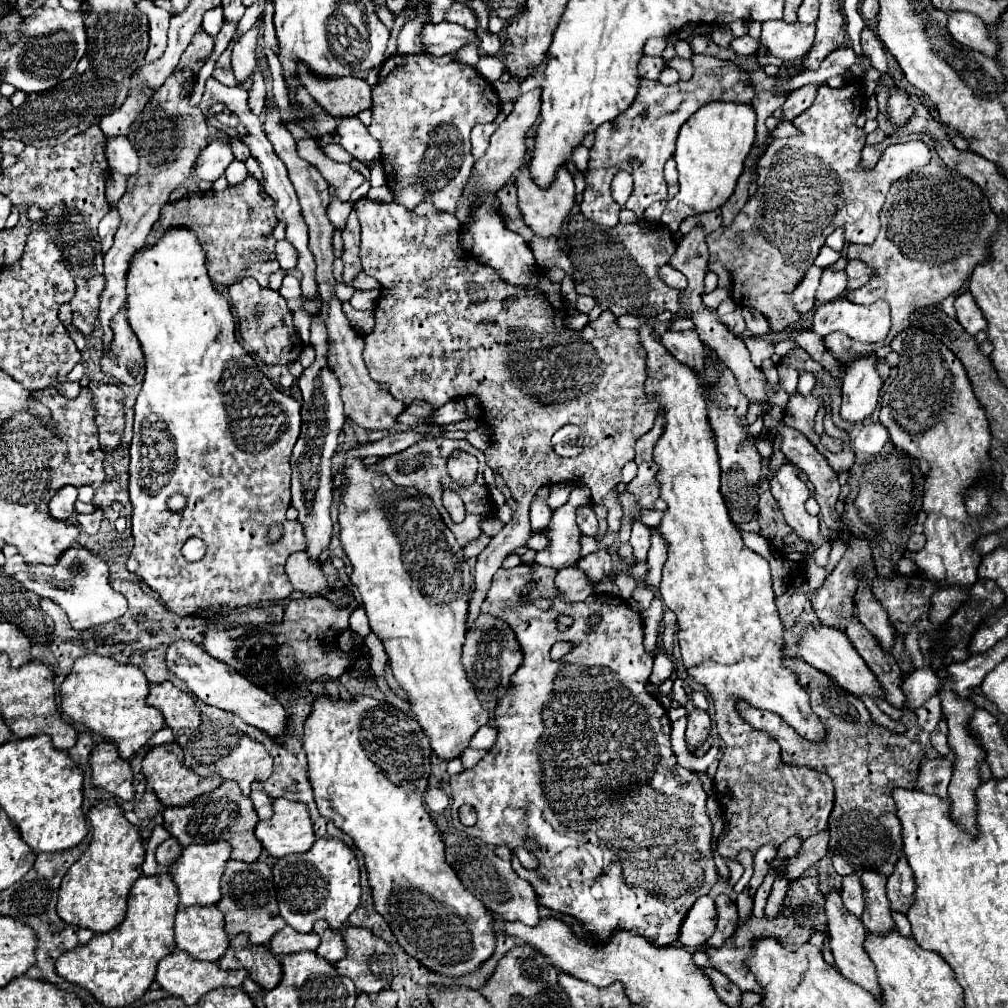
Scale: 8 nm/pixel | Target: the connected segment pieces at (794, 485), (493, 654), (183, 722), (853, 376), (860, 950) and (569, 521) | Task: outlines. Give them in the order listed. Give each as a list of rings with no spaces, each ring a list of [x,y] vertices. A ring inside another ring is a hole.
[[[786,463],[782,467],[782,471],[778,471],[774,479],[770,479],[770,491],[772,491],[774,499],[778,501],[782,513],[786,517],[786,523],[798,533],[800,539],[814,545],[812,555],[816,559],[816,565],[826,567],[832,543],[828,537],[824,537],[820,533],[818,517],[812,517],[804,507],[804,503],[810,497],[810,491],[808,491],[806,483],[802,483],[798,479],[796,465]]]
[[[486,615],[482,619],[486,619],[486,629],[480,629],[476,625],[468,629],[466,645],[464,645],[464,653],[462,653],[462,663],[466,667],[468,679],[472,681],[474,689],[478,693],[478,699],[482,703],[496,705],[506,695],[506,691],[510,687],[510,677],[522,665],[524,653],[522,653],[522,647],[518,643],[514,631],[510,629],[510,625],[506,621],[502,621],[494,615]]]
[[[166,681],[150,689],[148,703],[162,711],[166,725],[174,731],[174,737],[180,747],[184,747],[188,743],[190,733],[196,731],[200,725],[200,709],[194,697]]]
[[[876,353],[850,361],[842,379],[842,417],[862,421],[872,415],[878,405],[882,379],[876,371]]]
[[[834,891],[830,895],[826,895],[826,915],[828,915],[828,929],[830,929],[830,949],[834,953],[836,959],[836,967],[838,971],[852,983],[864,987],[866,991],[870,991],[876,999],[882,997],[882,989],[878,983],[878,975],[876,975],[876,967],[870,961],[866,949],[864,949],[864,939],[866,939],[866,927],[862,925],[862,921],[858,917],[854,917],[852,913],[846,911],[840,893]]]
[[[578,485],[573,489],[570,494],[569,500],[558,507],[558,509],[552,509],[552,519],[550,523],[546,525],[547,537],[549,539],[546,549],[538,551],[536,553],[536,563],[538,565],[546,565],[546,567],[554,567],[554,569],[562,569],[562,567],[568,567],[568,565],[576,565],[580,561],[580,537],[582,533],[576,525],[576,509],[579,506],[587,505],[591,502],[590,490],[583,485]]]

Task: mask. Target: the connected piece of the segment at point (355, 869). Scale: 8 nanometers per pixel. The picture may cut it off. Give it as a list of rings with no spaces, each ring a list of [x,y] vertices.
[[[324,837],[306,853],[286,855],[272,867],[282,919],[300,933],[310,933],[314,921],[326,919],[332,929],[348,919],[360,903],[360,867],[356,853],[340,839]]]

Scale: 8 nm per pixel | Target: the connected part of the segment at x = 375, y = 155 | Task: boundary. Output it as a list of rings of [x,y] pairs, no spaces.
[[[344,117],[338,121],[338,133],[340,133],[340,145],[362,165],[368,169],[374,161],[380,159],[380,145],[374,141],[374,137],[368,133],[368,129],[360,123],[358,117]]]

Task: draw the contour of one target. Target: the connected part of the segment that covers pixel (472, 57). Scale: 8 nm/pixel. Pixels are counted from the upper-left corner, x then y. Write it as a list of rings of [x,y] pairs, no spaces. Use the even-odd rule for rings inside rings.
[[[478,43],[464,45],[464,47],[456,52],[456,57],[458,57],[458,61],[462,61],[464,65],[476,67],[478,57],[480,57],[480,53],[478,53]]]

